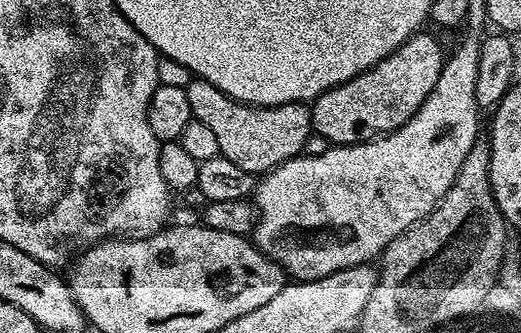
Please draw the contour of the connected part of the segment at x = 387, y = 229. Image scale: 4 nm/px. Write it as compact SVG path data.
M475 33L467 34L469 35L460 41L459 48L452 55L450 52L449 58L444 62L441 69L441 77L437 77L437 85L433 85L433 93L429 93L429 97L425 97L421 109L417 109L417 113L413 113L413 117L409 117L409 121L405 121L405 125L401 125L396 131L390 131L388 135L379 135L375 139L366 139L364 143L341 143L328 146L326 148L328 151L323 151L320 155L300 153L295 158L285 161L279 167L274 167L272 171L266 172L256 182L253 188L253 206L257 212L257 218L253 228L253 242L263 254L274 259L292 280L320 279L321 277L329 277L341 269L370 264L372 262L371 258L374 255L375 258L382 256L383 250L397 236L405 233L405 229L409 229L418 219L425 218L439 204L441 196L455 184L455 178L461 169L461 161L465 161L469 149L473 149L473 145L480 138L479 114L481 114L481 108L475 94L477 93L479 50L483 44L483 39L480 36L471 35Z

